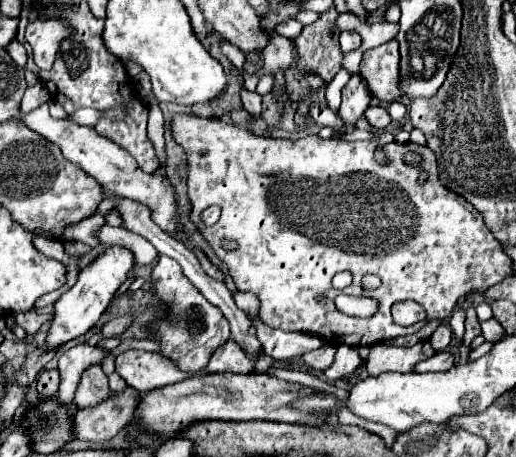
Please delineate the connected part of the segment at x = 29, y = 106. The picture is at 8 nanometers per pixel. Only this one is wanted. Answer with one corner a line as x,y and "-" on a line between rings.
36,83
26,89
20,104
20,111
22,114
29,113
41,104
50,101
50,98
51,95
46,91
44,83

